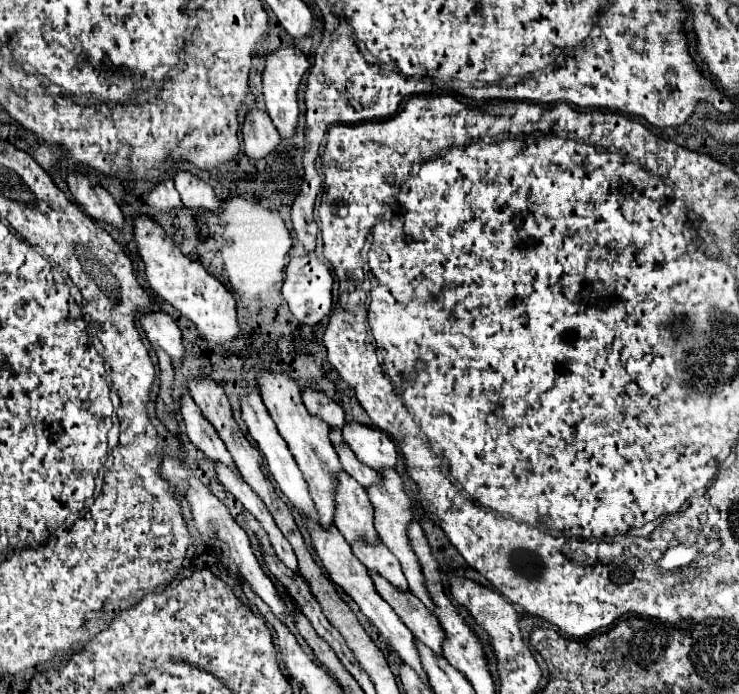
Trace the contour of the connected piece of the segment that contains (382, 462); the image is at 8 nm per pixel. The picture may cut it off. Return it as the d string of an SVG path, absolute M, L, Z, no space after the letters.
M346 423L342 435L350 449L356 453L356 457L370 469L384 473L386 469L396 467L396 445L386 433L360 423Z

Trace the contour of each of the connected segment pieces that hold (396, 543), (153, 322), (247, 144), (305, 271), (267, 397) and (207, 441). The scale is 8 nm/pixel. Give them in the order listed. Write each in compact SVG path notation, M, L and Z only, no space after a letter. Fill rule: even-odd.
M390 471L390 475L382 475L382 483L378 487L370 487L368 495L370 495L370 501L374 503L374 525L378 527L378 533L382 535L384 545L390 547L392 555L400 561L412 595L416 595L426 605L426 609L430 613L436 613L438 607L434 607L436 603L432 601L432 597L428 593L426 581L422 577L422 565L420 565L420 561L418 561L418 557L416 557L416 553L412 551L412 545L410 545L408 525L414 519L414 513L412 513L412 505L410 505L410 499L408 499L406 491L404 491L404 483L402 483L400 475L396 471Z
M158 311L158 313L148 313L146 317L142 317L140 323L146 333L146 339L168 353L174 369L182 369L184 345L182 345L182 333L176 321L164 311Z
M250 111L242 125L242 137L244 137L244 151L250 159L264 159L270 155L278 143L282 141L276 127L272 125L270 117L264 111Z
M308 249L306 255L302 257L292 257L288 267L286 267L286 281L284 281L284 287L282 287L282 295L292 311L292 315L302 323L302 325L318 325L324 317L331 313L333 306L332 299L332 287L334 279L330 273L328 273L328 267L322 263L318 263L312 249ZM318 267L318 269L316 269ZM318 271L318 273L314 273Z
M262 371L258 375L258 383L260 383L262 401L264 401L270 417L274 419L278 433L288 443L288 449L294 455L294 459L296 459L296 463L308 483L312 501L314 501L318 515L320 515L320 523L324 527L332 527L334 525L334 511L336 511L334 495L336 495L336 485L338 485L338 475L342 471L342 465L340 465L338 455L330 443L330 427L326 427L326 423L322 423L320 419L314 419L306 411L306 407L300 399L298 385L286 373Z
M186 393L182 397L182 419L186 423L186 433L190 437L190 441L216 465L222 463L226 467L230 467L232 471L236 471L236 465L230 457L230 453L226 451L222 439L218 437L218 433L214 431L214 427L204 419L204 415L198 411L196 403L192 401L192 397Z

